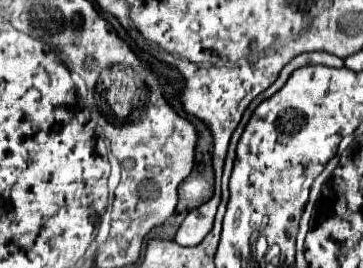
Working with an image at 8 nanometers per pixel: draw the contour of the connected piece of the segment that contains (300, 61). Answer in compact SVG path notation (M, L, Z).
M319 51L319 53L303 53L303 55L295 57L295 59L281 71L279 79L259 97L259 101L269 99L271 95L275 95L275 91L279 91L279 89L285 85L285 81L289 79L289 75L291 75L295 69L305 67L305 65L309 65L309 63L311 63L311 65L325 65L325 67L343 67L343 59L339 59L339 57L331 55L331 53L323 53L323 51Z

